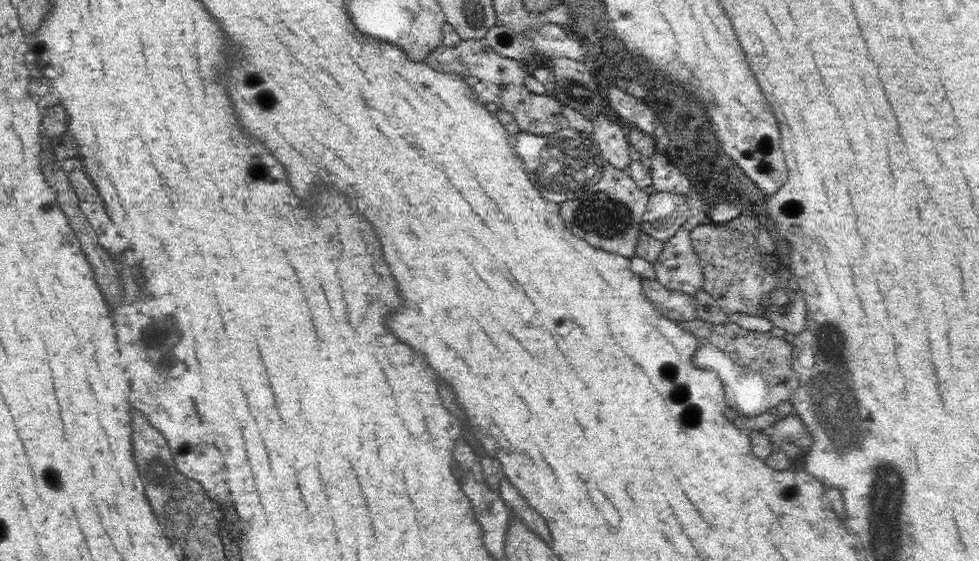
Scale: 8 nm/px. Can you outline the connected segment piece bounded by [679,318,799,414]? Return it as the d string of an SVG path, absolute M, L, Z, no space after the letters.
M700 318L684 320L679 322L679 325L697 338L696 354L702 346L708 344L718 350L731 352L736 370L718 370L718 381L723 384L727 405L734 406L738 412L762 414L780 402L788 401L797 390L798 374L792 369L791 363L793 343L783 337L773 336L770 331L746 330L738 324L709 326Z

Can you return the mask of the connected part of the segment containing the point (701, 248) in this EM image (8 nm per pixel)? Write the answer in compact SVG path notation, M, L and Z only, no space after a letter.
M745 208L734 219L724 223L706 222L696 225L690 231L690 238L694 252L703 267L704 287L723 309L723 312L733 317L737 313L760 316L764 310L762 298L768 297L773 288L778 288L775 270L779 267L780 260L776 255L776 242L772 240L770 232L760 228L760 220L752 217L752 209Z

